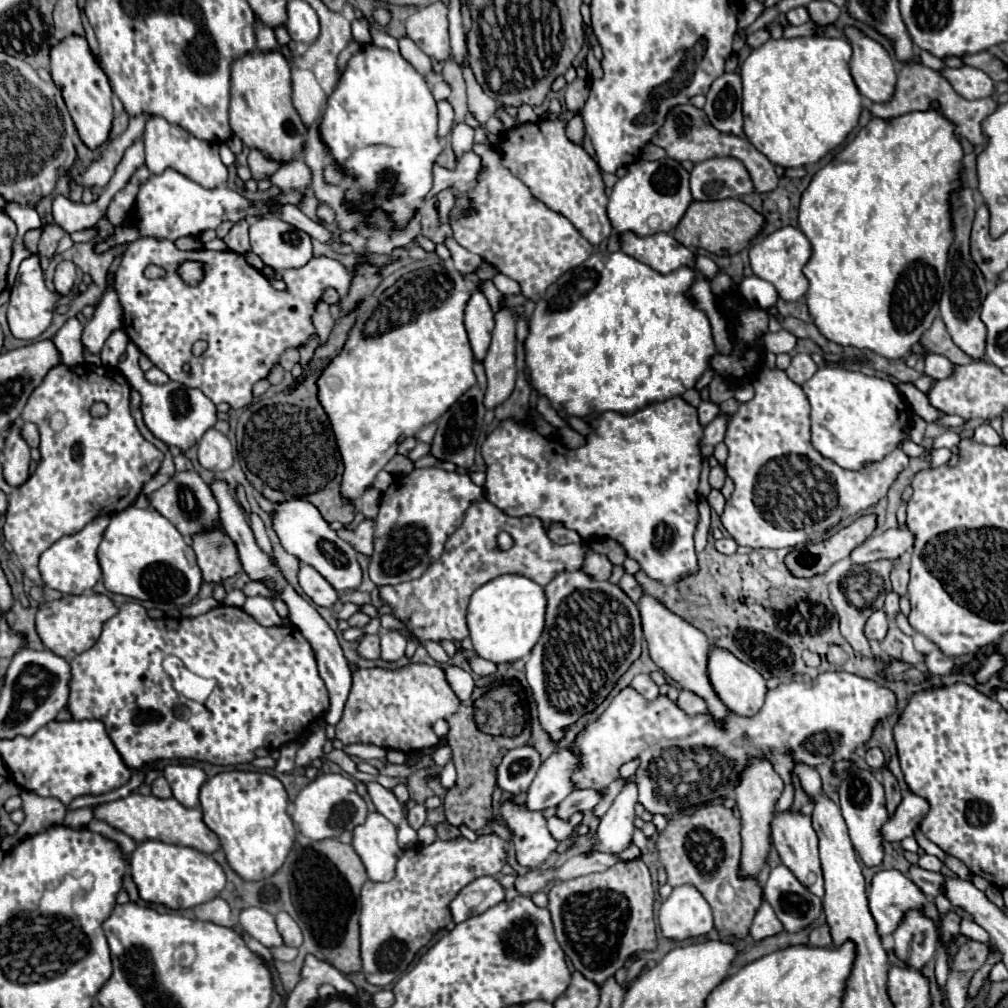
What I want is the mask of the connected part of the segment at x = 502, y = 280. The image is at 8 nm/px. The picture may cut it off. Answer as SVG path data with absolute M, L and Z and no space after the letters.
M500 272L492 278L492 282L494 282L494 286L496 286L502 294L518 294L518 292L520 292L520 286L518 286L512 278L508 278L508 276L500 274Z

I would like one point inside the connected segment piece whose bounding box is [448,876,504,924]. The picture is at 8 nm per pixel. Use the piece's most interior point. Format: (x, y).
(472, 900)

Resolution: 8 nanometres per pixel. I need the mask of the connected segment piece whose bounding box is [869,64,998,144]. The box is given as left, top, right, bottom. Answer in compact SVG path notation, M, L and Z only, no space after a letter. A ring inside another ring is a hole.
M903 64L896 83L895 93L892 99L887 103L872 103L869 111L874 118L882 118L882 120L892 120L900 115L910 114L910 112L926 112L932 108L932 104L938 104L936 110L956 126L956 134L962 134L966 140L970 140L972 144L986 144L986 138L982 138L982 128L980 122L982 118L986 118L986 114L992 114L998 106L996 98L982 98L982 100L964 100L960 94L954 92L952 84L938 72L932 70L928 66L922 64ZM876 112L876 114L874 114Z

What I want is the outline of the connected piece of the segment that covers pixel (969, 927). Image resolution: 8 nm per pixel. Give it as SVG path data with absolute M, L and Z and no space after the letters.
M966 914L964 922L962 922L962 926L960 926L960 932L966 934L968 938L972 938L972 940L982 942L982 944L988 944L988 942L990 942L990 934L988 934L980 924L972 922L972 916L968 916L968 914Z

